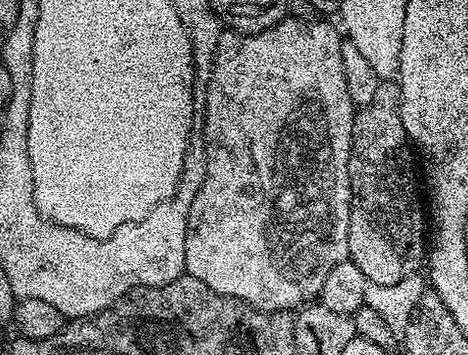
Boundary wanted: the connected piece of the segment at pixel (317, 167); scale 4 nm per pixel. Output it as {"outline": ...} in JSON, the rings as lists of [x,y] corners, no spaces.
{"outline":[[[285,18],[272,28],[251,34],[241,34],[231,30],[221,31],[218,46],[212,63],[212,73],[208,79],[206,102],[202,109],[204,115],[204,137],[202,143],[206,150],[206,178],[202,190],[194,198],[194,206],[188,219],[186,234],[186,254],[184,270],[187,275],[206,282],[210,290],[238,298],[242,303],[264,312],[287,312],[315,301],[320,295],[326,274],[334,266],[348,260],[348,227],[352,209],[352,187],[348,181],[348,159],[352,145],[352,117],[354,105],[350,90],[346,90],[346,70],[342,70],[342,32],[324,18],[297,20]]]}

